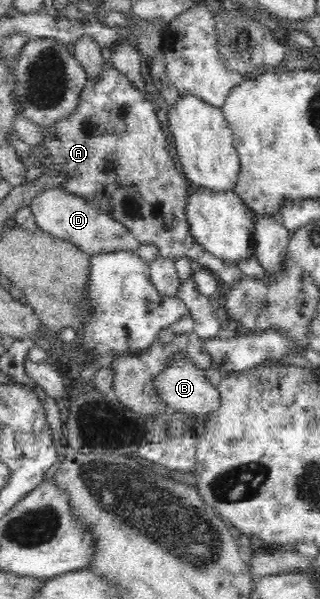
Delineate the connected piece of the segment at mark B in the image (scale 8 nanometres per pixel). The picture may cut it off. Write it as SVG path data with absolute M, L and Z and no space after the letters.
M182 352L167 361L165 368L153 380L159 398L169 404L169 409L189 413L195 416L211 417L221 407L221 394L216 385L209 382L205 370L195 367Z

